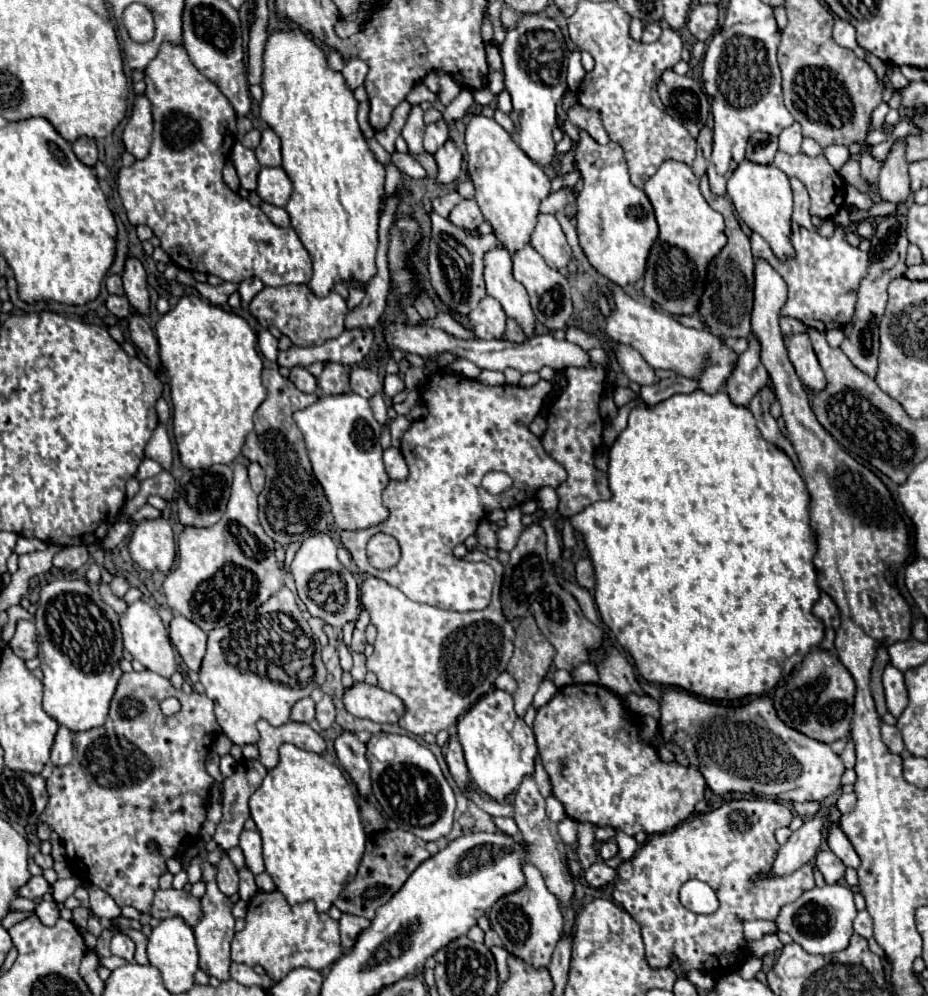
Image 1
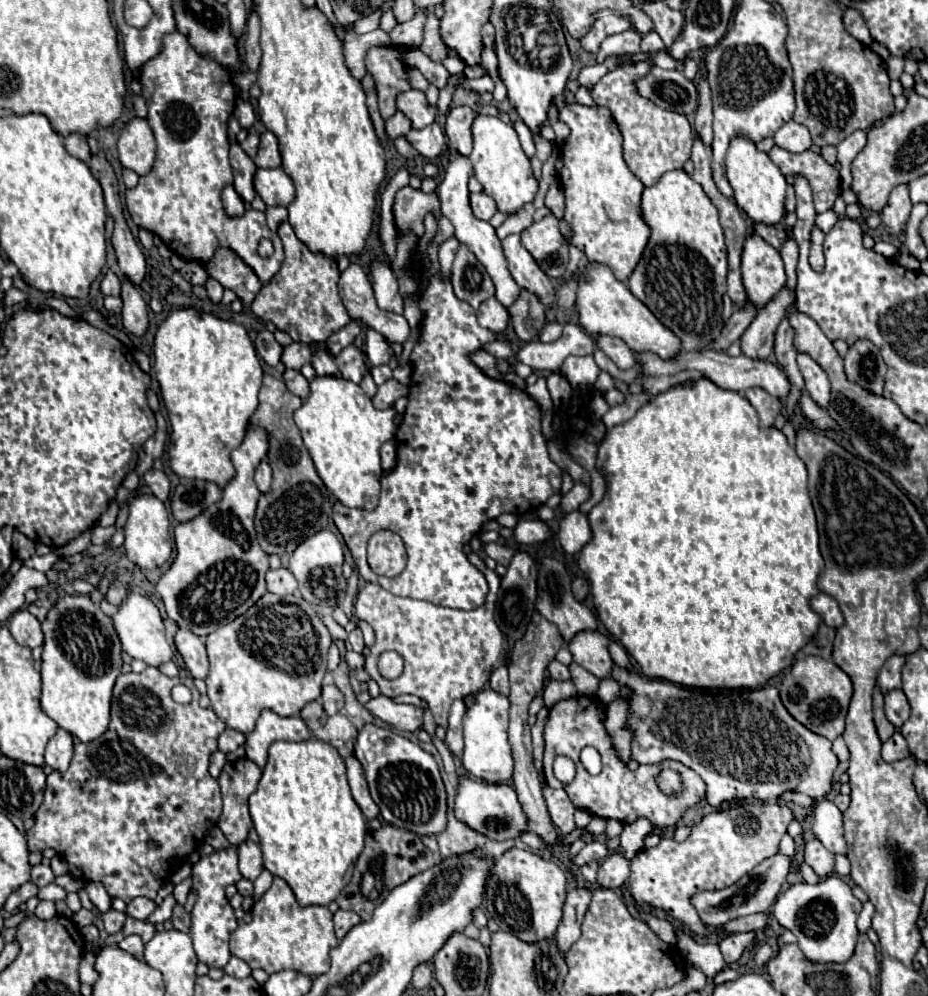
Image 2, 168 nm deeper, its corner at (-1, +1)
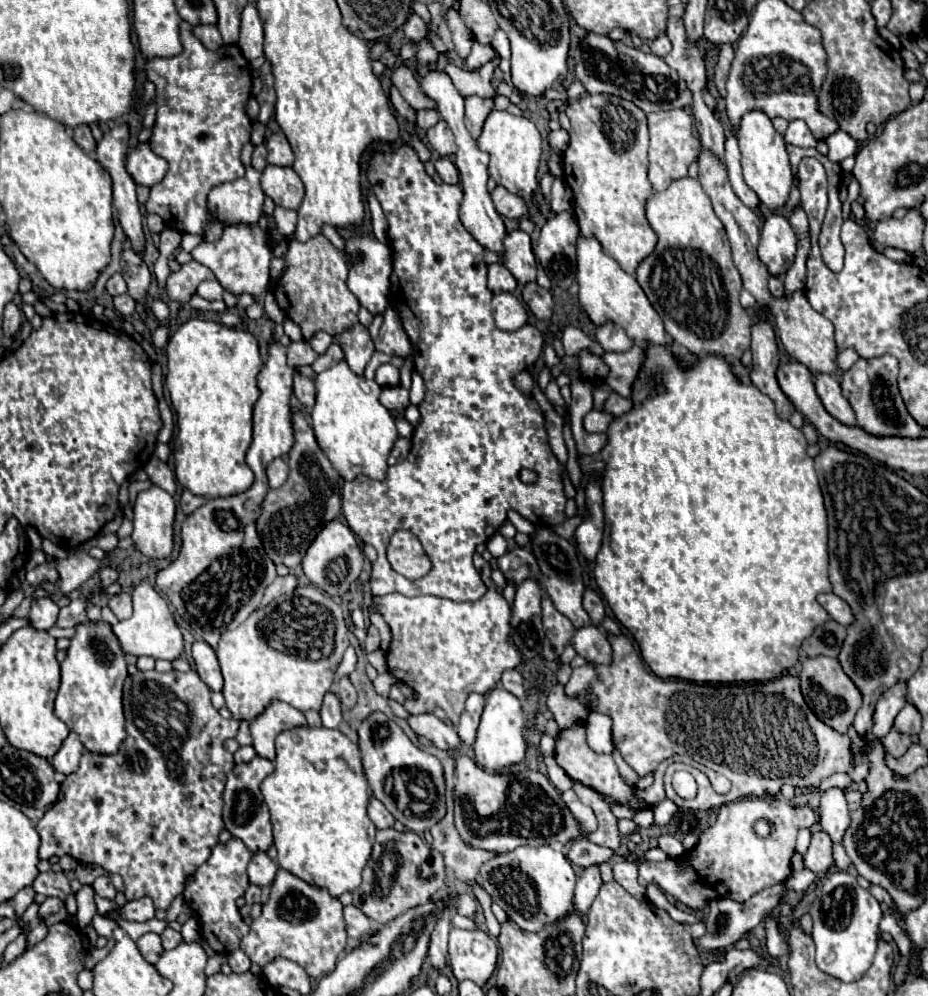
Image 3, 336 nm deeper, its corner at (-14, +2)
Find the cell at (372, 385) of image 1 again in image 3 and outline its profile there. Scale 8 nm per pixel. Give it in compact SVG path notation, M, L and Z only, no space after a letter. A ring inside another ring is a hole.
M353 324L351 328L347 328L341 334L335 334L333 338L343 348L345 360L351 366L351 370L355 370L355 374L363 374L365 364L369 362L371 354L375 352L369 330L361 324Z

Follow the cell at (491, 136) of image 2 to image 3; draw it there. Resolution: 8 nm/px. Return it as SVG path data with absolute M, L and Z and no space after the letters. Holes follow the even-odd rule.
M493 110L487 116L485 126L477 138L477 146L491 156L489 176L497 184L505 186L507 190L511 190L513 194L519 194L525 200L529 200L531 194L539 188L537 168L539 168L539 158L541 158L541 144L543 144L541 134L529 118L513 116L505 110L503 112Z

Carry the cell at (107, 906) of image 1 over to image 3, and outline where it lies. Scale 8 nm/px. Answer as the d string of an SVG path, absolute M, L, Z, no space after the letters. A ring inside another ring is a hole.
M99 876L99 878L93 882L93 890L95 890L101 898L109 898L109 900L113 900L115 894L117 894L117 890L113 888L113 884L111 884L109 878L105 878L105 876Z

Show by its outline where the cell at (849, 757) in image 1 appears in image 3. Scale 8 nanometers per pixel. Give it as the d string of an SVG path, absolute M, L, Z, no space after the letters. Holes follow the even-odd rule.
M831 788L821 796L819 824L831 836L833 842L841 842L841 838L849 826L849 808L847 808L843 790Z

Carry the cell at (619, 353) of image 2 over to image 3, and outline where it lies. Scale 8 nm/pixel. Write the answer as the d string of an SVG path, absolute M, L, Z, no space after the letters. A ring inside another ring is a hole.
M605 322L597 326L595 340L601 344L603 350L629 350L633 346L631 338L627 338L625 330L615 322Z

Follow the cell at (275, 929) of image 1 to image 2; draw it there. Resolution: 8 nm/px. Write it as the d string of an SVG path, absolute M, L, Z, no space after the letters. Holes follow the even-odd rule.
M274 877L272 887L254 903L252 921L240 923L230 935L230 953L246 961L252 969L264 969L268 975L294 969L316 977L330 969L330 951L338 945L332 913L328 907L300 907L288 883Z

